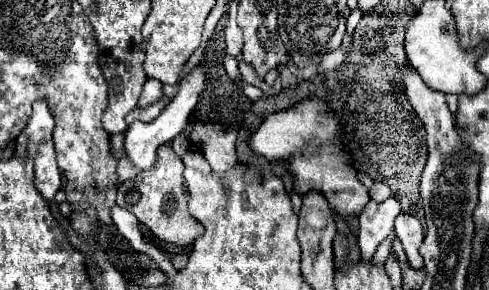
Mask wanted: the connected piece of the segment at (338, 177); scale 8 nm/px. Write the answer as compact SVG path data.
M307 99L299 105L269 115L257 133L249 141L251 149L267 159L291 159L289 171L295 177L295 191L307 193L311 189L321 191L331 209L339 215L357 215L369 203L369 191L361 181L357 181L355 171L345 171L347 155L339 141L339 123L329 113L329 109L319 99Z

